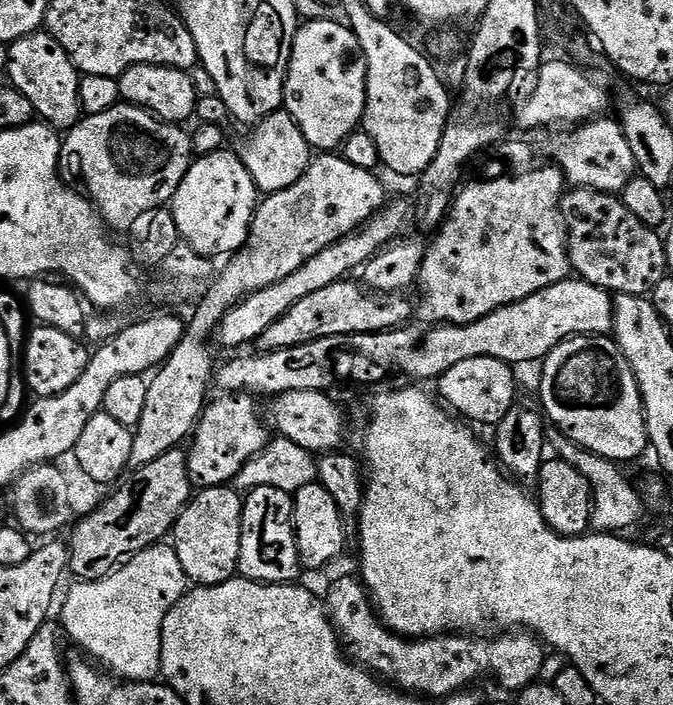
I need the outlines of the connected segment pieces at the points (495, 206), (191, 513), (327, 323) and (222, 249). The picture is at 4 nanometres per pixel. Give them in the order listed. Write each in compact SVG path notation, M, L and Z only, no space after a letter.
M555 166L549 168L533 167L531 170L521 171L512 176L500 176L497 180L488 180L485 184L472 184L469 188L461 187L455 193L454 199L448 209L448 215L443 224L440 225L435 233L436 237L431 237L428 245L428 253L420 267L420 279L418 289L420 288L420 304L418 300L418 316L424 320L423 323L428 326L439 326L446 324L469 324L478 322L478 318L486 318L494 310L498 310L507 304L518 302L522 298L530 298L537 290L546 290L558 282L569 279L572 272L572 263L568 260L568 230L564 227L564 219L560 213L560 198L566 191L566 181L564 173Z
M232 486L201 488L180 512L180 517L176 520L176 525L170 533L170 543L172 549L178 554L178 562L182 562L182 570L193 585L218 586L237 575L242 550L243 513L244 496L236 493Z
M345 278L334 282L315 294L306 294L302 302L294 302L282 318L259 338L258 344L263 351L277 352L283 348L293 348L309 344L331 336L357 336L363 332L391 332L409 323L408 318L414 314L414 304L407 300L407 295L390 292L373 292L363 283L351 284Z
M221 150L214 154L196 156L192 165L188 167L186 178L182 178L178 190L172 195L170 201L174 222L178 226L181 241L191 246L198 255L209 258L231 257L247 244L248 230L252 226L252 220L256 216L258 207L256 183L254 178L250 178L250 170L246 170L246 166L235 151L228 151Z

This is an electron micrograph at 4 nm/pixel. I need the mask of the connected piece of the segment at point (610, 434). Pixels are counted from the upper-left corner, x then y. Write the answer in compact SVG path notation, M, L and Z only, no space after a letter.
M572 336L545 356L544 373L540 376L542 412L561 432L566 433L578 446L613 462L636 460L649 447L648 422L644 419L644 398L632 364L615 339L608 336Z

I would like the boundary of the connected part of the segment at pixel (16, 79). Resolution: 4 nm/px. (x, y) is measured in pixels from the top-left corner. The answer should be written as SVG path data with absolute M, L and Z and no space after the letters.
M47 30L32 32L21 40L12 41L8 49L7 79L10 78L11 87L18 91L30 102L33 113L43 123L51 124L57 130L67 130L80 123L82 113L80 111L80 77L81 73L72 65L72 59L62 50L62 46L48 33Z

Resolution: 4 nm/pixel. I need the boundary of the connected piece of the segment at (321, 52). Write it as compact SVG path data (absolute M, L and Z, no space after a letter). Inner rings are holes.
M332 19L310 20L297 27L282 105L298 122L309 146L324 154L339 149L357 132L366 110L366 58L357 55L360 43L347 23ZM348 56L352 57L348 60Z

